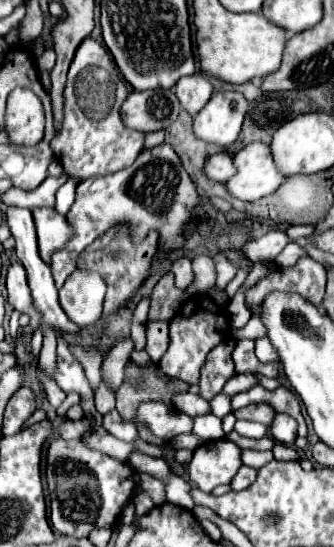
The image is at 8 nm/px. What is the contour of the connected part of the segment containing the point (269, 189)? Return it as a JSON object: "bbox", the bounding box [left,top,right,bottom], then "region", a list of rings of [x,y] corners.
{"bbox":[226,142,286,202],"region":[[[252,142],[244,146],[234,156],[234,164],[238,172],[226,182],[226,188],[232,196],[246,202],[274,194],[274,190],[280,188],[280,182],[286,178],[280,174],[280,170],[276,170],[276,164],[272,162],[272,150],[264,142]]]}

